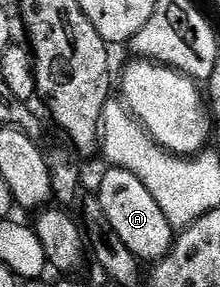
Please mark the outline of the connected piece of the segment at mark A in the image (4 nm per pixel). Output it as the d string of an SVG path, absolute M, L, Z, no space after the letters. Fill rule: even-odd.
M108 166L106 170L99 179L97 198L105 217L109 217L113 233L117 233L121 241L125 241L129 253L133 253L140 261L164 259L175 244L176 228L171 227L169 221L165 221L165 213L161 213L157 201L153 201L149 189L145 189L145 185L141 185L141 181L133 177L133 173L112 166Z

